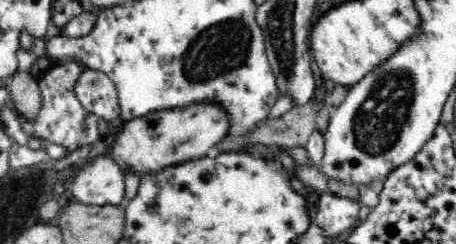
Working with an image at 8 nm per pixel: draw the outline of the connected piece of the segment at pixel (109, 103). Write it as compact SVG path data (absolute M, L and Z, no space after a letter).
M87 69L77 82L77 97L87 111L107 122L122 115L121 100L116 86L104 73Z

